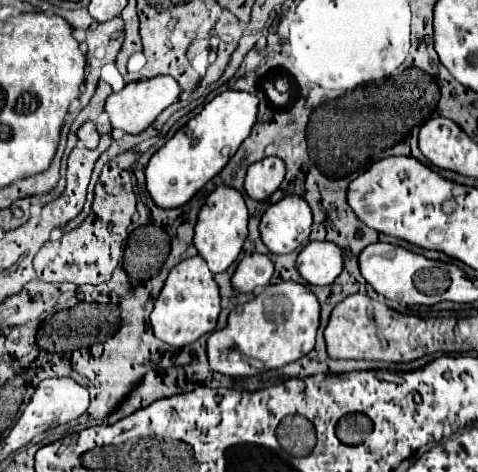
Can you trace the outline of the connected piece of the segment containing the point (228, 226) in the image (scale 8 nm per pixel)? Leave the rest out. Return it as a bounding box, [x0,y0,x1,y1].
[195,187,247,273]

